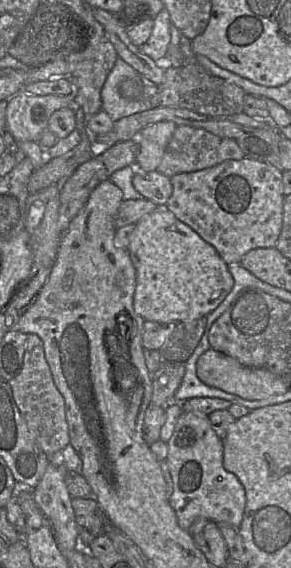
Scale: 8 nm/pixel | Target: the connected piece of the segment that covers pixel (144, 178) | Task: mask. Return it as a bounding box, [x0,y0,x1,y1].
[132,170,173,206]

